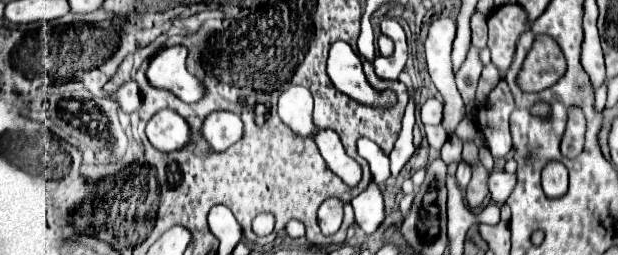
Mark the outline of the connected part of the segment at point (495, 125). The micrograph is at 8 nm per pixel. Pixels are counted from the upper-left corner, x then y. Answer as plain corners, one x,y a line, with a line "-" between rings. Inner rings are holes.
499,81
497,87
489,93
485,107
477,113
477,127
485,137
485,145
489,147
495,159
507,157
513,149
511,131
509,131
509,115
513,111
513,95
505,81

